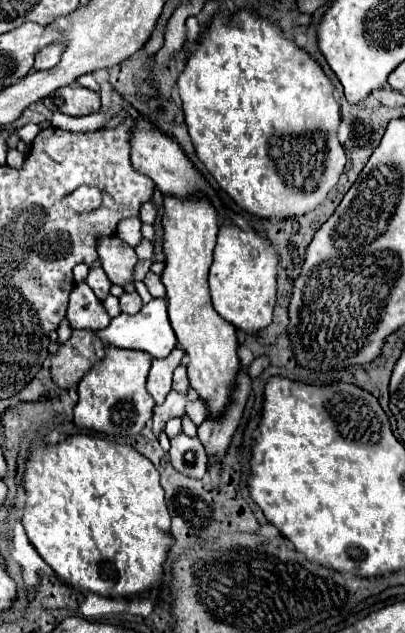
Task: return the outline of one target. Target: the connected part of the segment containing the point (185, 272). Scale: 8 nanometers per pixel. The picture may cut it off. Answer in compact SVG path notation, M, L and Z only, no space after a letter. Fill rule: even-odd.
M164 196L164 254L166 268L162 282L166 286L168 316L176 338L184 352L188 354L188 380L190 386L208 406L210 418L220 418L230 404L230 392L236 386L236 376L240 372L238 360L238 338L236 328L220 318L212 308L208 292L208 268L212 264L212 250L216 246L216 236L220 220L216 210L206 198L178 200Z

